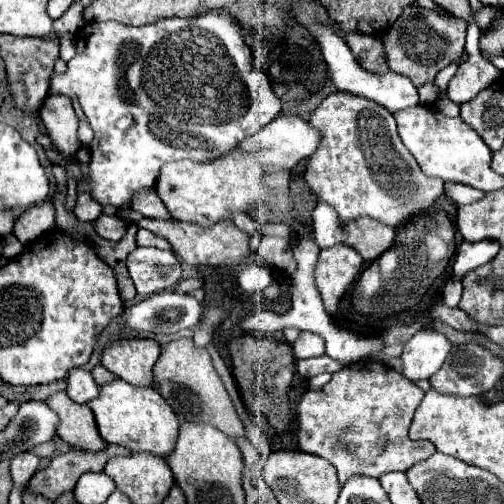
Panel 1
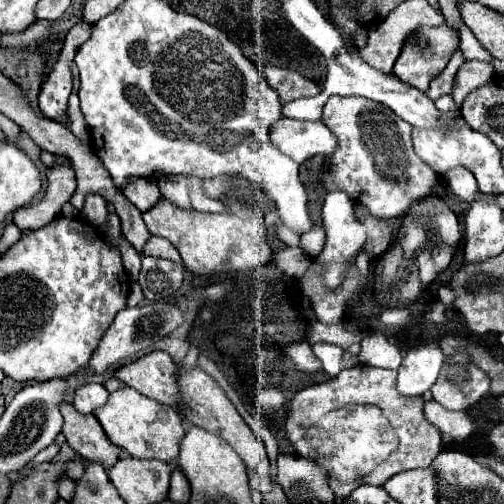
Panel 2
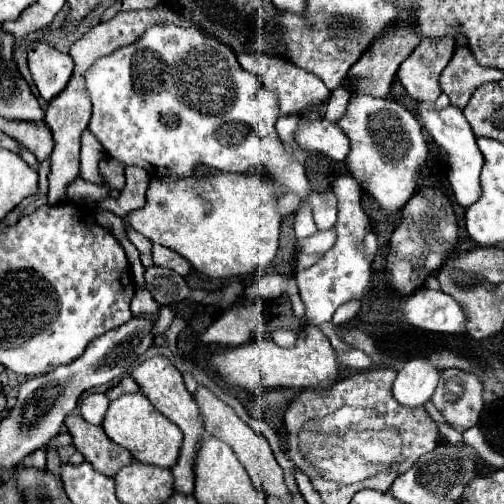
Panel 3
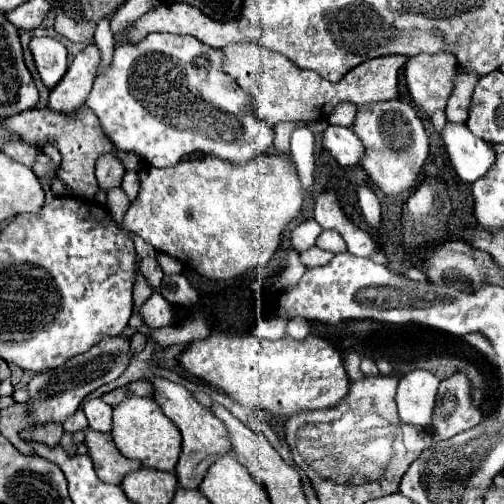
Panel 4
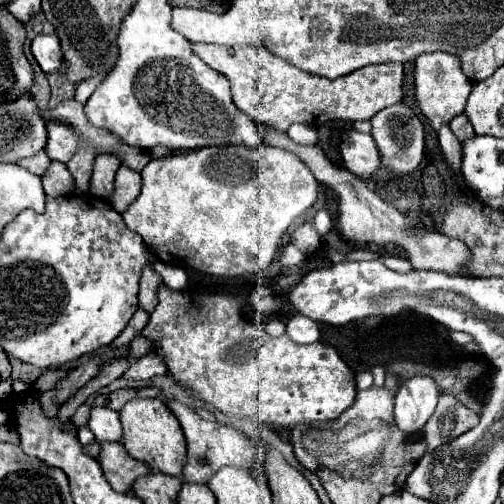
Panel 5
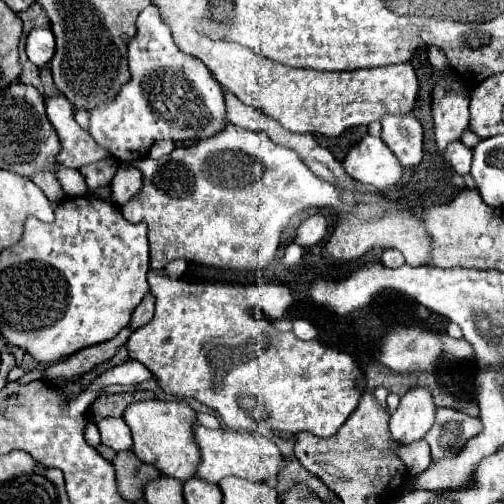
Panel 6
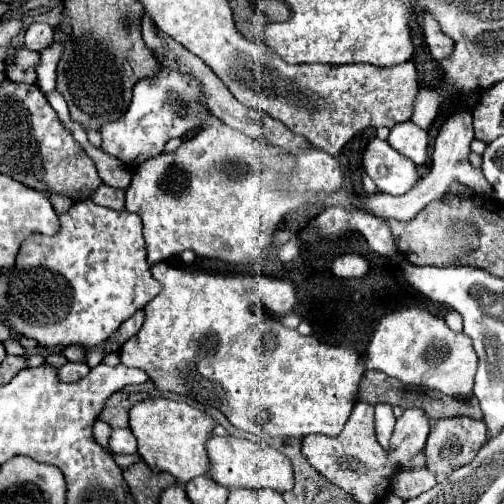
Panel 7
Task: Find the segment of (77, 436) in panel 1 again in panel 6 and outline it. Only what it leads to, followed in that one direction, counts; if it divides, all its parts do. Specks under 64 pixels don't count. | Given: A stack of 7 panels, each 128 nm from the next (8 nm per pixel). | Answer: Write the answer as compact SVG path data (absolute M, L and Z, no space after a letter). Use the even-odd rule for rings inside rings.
M130 450L116 452L112 466L116 470L118 492L122 498L126 498L130 502L140 502L144 484L160 478L160 472L154 466L140 462Z

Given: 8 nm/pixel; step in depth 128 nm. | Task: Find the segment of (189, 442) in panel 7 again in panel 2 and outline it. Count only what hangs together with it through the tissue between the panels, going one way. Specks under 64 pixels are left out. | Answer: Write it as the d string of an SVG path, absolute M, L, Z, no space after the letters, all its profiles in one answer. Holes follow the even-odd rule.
M124 386L108 396L108 402L96 408L94 416L102 424L108 440L118 448L126 448L126 452L134 458L156 458L162 462L174 462L178 458L178 446L184 438L182 418L174 408L164 406L130 386Z

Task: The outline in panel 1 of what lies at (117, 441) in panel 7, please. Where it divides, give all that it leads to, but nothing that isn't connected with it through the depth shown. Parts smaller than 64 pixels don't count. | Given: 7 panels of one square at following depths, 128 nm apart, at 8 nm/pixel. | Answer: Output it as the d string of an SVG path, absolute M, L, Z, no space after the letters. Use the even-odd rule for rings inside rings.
M76 366L68 370L66 394L78 404L86 404L88 400L98 396L98 386L88 370L84 370L82 366Z

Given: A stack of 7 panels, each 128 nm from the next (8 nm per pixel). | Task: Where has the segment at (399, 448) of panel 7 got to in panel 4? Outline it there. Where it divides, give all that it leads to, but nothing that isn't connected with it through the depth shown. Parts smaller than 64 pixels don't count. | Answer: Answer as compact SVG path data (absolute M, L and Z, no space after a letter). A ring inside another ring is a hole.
M410 370L398 382L396 404L402 422L430 428L440 380L428 370Z

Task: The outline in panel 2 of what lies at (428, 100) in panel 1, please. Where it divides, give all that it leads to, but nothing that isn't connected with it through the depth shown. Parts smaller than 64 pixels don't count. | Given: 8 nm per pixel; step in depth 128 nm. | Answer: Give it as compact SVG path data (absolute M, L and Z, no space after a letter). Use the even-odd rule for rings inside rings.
M444 70L440 76L436 76L426 92L430 100L438 100L444 94L452 92L452 80L454 80L454 70Z

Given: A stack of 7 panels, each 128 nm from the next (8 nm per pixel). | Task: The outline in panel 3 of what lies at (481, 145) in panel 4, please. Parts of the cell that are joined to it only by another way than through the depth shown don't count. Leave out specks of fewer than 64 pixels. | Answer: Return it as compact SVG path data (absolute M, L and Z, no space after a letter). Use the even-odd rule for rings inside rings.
M416 102L416 118L420 120L420 126L434 138L436 144L440 144L448 152L448 180L454 190L456 202L464 208L472 206L480 198L480 170L482 170L482 154L476 146L476 136L472 134L472 128L468 126L464 114L456 106L446 106L444 110L436 110L434 104L428 102Z

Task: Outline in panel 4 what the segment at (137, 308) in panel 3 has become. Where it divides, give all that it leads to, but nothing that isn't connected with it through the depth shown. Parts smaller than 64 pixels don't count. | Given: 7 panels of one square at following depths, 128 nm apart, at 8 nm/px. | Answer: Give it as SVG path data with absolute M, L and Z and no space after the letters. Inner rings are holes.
M154 292L140 306L138 312L140 312L144 324L150 326L150 328L160 328L160 326L170 326L172 324L172 306L158 292Z

